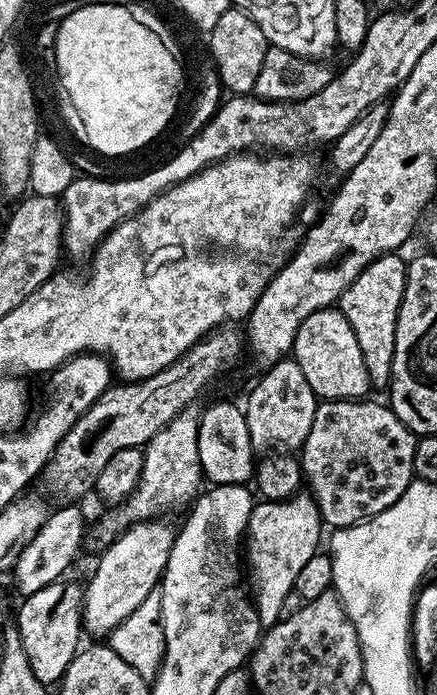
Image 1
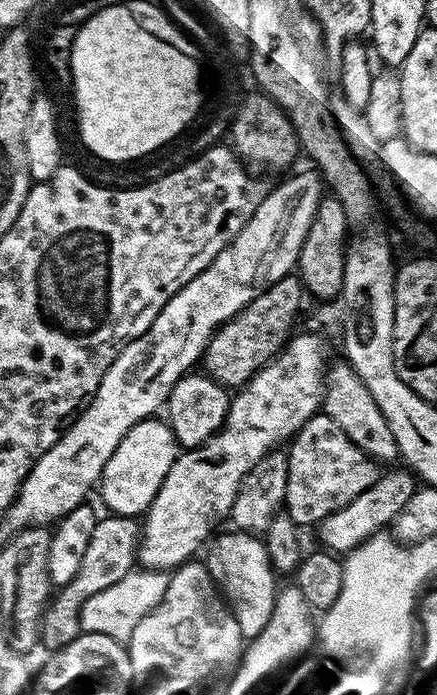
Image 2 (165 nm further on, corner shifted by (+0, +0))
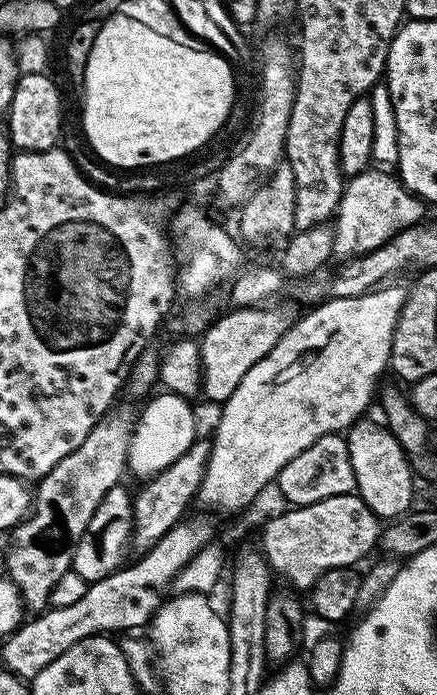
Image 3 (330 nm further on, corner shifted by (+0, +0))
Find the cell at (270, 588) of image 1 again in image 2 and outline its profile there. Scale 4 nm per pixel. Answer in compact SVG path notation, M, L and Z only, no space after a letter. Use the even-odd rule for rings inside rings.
M239 530L227 531L220 537L217 535L207 545L206 563L212 580L224 597L225 605L234 614L234 622L238 622L238 630L244 635L245 641L249 641L262 634L262 630L266 630L266 622L270 622L278 591L278 574L272 569L268 545L259 535Z

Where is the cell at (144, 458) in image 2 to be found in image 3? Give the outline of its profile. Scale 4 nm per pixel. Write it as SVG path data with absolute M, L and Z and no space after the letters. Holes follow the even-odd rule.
M160 390L148 402L144 409L139 409L128 451L127 471L136 476L144 476L143 478L157 476L162 469L169 468L175 460L182 458L182 454L186 454L186 450L190 450L190 446L198 439L196 416L188 405L191 403L185 397Z

